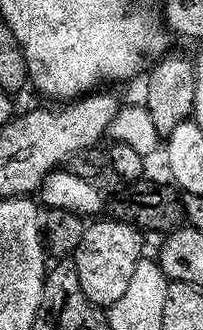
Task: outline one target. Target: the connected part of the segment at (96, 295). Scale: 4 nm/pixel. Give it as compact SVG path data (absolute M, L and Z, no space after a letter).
M95 221L85 229L82 244L76 250L74 261L82 290L87 298L100 309L109 310L122 300L123 294L130 288L131 277L145 255L143 252L146 238L143 231L126 225L125 222L102 221Z

